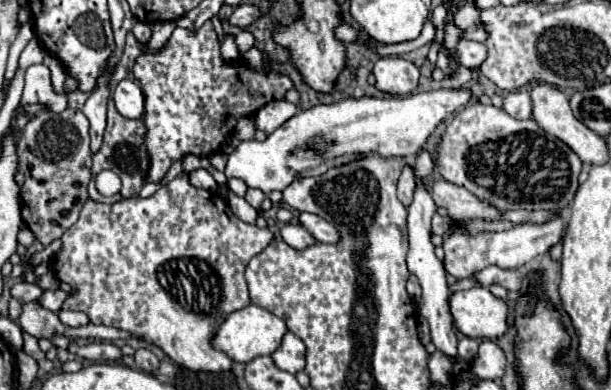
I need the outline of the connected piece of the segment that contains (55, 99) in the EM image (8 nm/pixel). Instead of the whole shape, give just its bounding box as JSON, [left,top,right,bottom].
[21,65,67,113]

